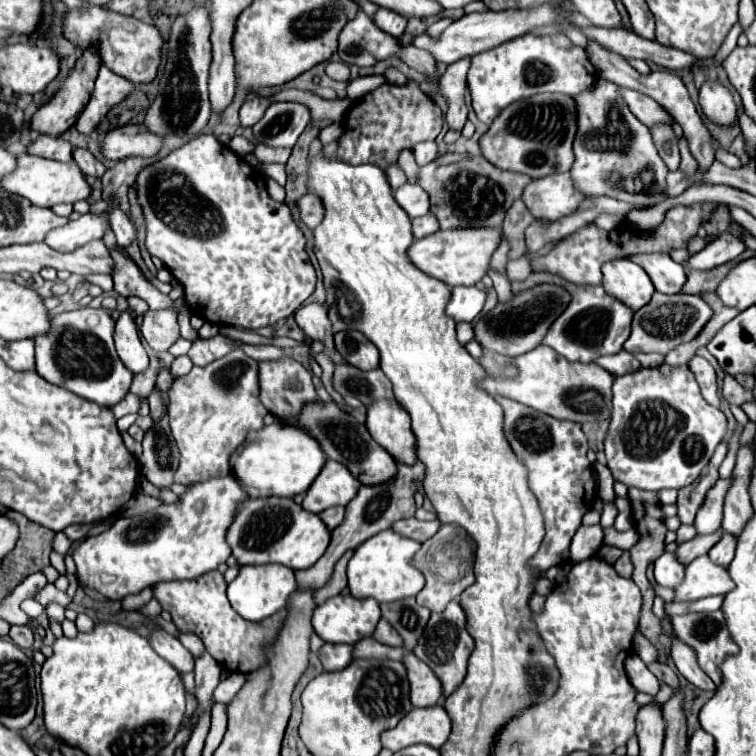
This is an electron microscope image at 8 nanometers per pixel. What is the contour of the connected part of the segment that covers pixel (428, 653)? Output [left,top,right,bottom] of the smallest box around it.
[414,600,474,696]

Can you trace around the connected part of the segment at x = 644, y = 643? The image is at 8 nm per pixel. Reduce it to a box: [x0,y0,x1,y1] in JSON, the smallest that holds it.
[634,632,656,664]

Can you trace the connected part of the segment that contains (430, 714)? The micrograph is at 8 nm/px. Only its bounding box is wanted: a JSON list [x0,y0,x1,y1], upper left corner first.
[382,704,450,752]

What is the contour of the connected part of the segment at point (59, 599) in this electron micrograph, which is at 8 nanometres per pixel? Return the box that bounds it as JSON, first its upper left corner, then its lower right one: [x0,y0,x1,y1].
[34,583,70,606]

